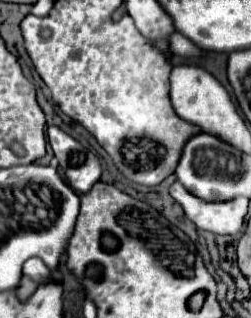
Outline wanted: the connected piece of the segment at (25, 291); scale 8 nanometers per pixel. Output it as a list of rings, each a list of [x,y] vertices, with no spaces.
[[[22,276],[20,284],[18,284],[18,288],[16,288],[16,294],[18,294],[20,300],[26,300],[36,288],[38,288],[38,284],[36,284],[34,280],[30,280],[28,276]]]

